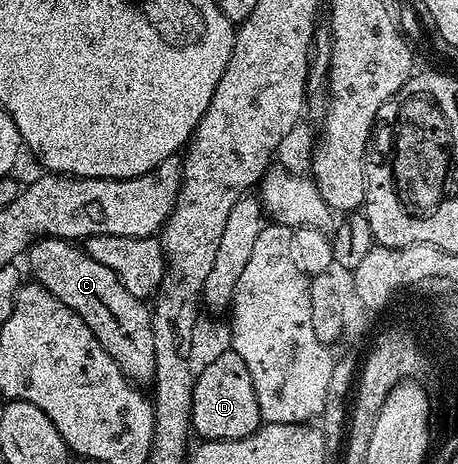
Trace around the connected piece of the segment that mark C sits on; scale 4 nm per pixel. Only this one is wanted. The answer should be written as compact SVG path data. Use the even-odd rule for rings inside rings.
M50 237L36 239L27 248L26 259L28 265L31 266L30 278L49 293L53 293L53 297L57 297L57 301L69 305L69 309L73 309L73 313L77 313L81 317L81 321L85 321L85 325L89 325L89 329L93 333L93 337L97 337L101 349L105 349L105 353L109 353L109 357L113 357L113 361L119 366L126 379L136 385L150 384L154 380L157 357L153 357L151 307L144 300L133 297L133 293L129 293L129 289L125 289L125 285L121 285L121 281L117 277L117 273L113 273L113 269L105 269L105 265L93 261L93 257L89 257L82 246L65 239Z

